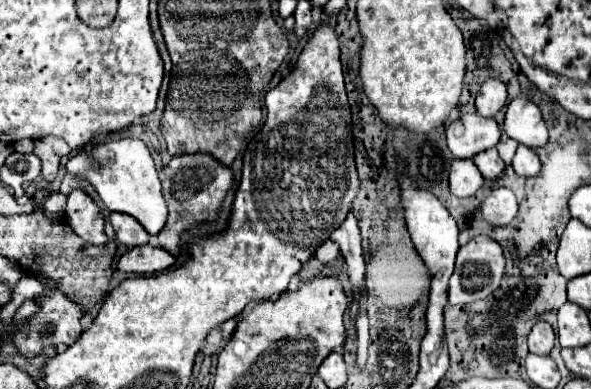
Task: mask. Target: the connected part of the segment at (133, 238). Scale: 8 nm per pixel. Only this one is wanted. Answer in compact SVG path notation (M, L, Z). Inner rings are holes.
M111 212L109 220L111 220L111 226L117 234L117 240L121 244L127 244L127 248L141 246L141 244L149 242L149 234L145 232L145 228L137 220L133 220L129 214Z

